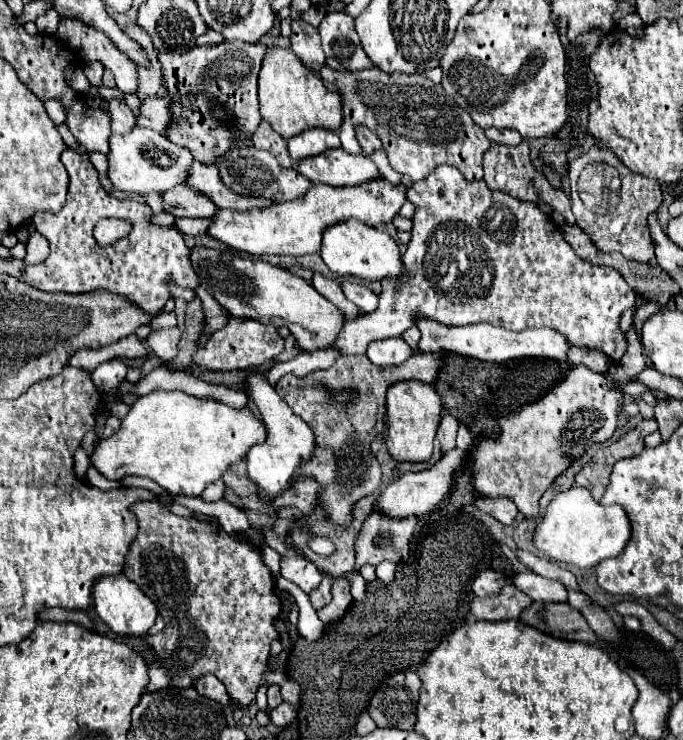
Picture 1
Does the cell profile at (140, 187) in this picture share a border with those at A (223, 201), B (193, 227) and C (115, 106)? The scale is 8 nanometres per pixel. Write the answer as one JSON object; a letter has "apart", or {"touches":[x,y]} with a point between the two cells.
{"A":{"touches":[187,171]},"B":"apart","C":{"touches":[124,133]}}

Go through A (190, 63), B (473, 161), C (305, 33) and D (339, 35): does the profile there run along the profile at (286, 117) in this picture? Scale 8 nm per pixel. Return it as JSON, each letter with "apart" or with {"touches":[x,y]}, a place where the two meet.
{"A":{"touches":[257,85]},"B":{"touches":[343,117]},"C":{"touches":[302,61]},"D":"apart"}

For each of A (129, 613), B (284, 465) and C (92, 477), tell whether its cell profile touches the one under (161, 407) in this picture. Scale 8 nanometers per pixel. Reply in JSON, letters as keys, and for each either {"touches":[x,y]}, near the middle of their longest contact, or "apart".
{"A":"apart","B":{"touches":[258,443]},"C":{"touches":[105,476]}}

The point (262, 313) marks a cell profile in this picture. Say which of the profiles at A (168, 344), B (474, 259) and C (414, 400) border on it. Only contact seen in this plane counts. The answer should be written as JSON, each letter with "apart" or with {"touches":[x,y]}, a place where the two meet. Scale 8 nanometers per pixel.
{"A":"apart","B":{"touches":[337,334]},"C":"apart"}

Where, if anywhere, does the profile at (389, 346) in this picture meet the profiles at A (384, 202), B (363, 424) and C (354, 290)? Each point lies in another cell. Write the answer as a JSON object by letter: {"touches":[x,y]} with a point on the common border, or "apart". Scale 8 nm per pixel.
{"A":"apart","B":{"touches":[387,366]},"C":"apart"}

